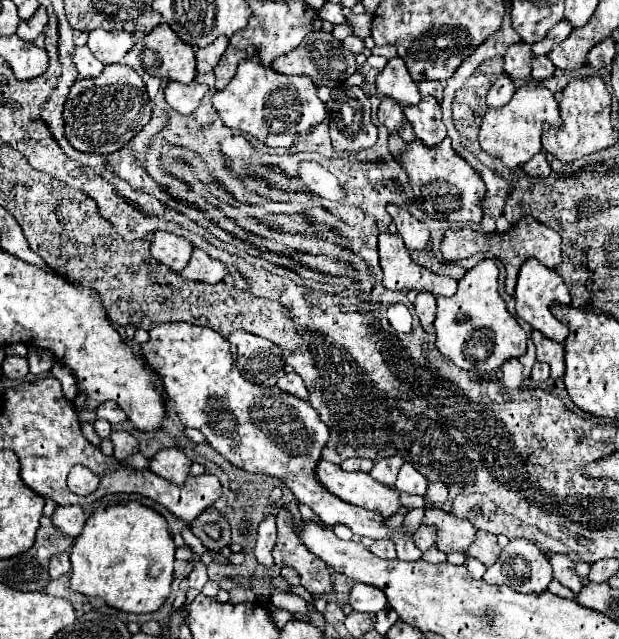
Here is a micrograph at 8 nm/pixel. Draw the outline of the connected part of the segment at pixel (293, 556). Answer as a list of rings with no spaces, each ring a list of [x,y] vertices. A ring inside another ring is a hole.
[[[278,509],[276,525],[278,525],[278,539],[272,549],[274,563],[278,567],[296,569],[300,575],[302,587],[308,593],[312,593],[314,597],[330,593],[332,591],[330,571],[324,565],[324,561],[320,561],[316,555],[308,553],[308,549],[300,543],[288,509]]]

